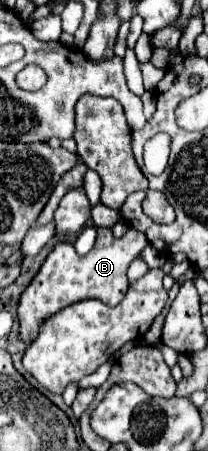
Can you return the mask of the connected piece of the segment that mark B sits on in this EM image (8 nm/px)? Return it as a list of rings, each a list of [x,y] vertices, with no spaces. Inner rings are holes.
[[[98,228],[96,244],[86,256],[78,256],[74,244],[58,242],[44,260],[44,264],[40,266],[40,272],[32,278],[32,282],[26,286],[26,290],[18,300],[18,310],[16,310],[20,320],[18,338],[26,344],[34,342],[46,318],[82,300],[100,300],[108,306],[118,306],[124,294],[128,292],[126,270],[146,244],[148,244],[146,236],[132,228],[128,228],[128,232],[120,240],[112,236],[110,228]]]

